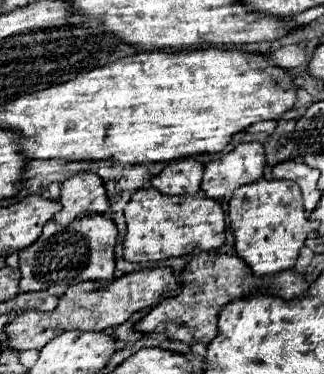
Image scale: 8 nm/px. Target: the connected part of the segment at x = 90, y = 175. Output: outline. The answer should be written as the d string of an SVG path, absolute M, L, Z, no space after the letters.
M80 172L62 182L60 196L62 210L54 216L54 222L68 226L72 220L86 214L108 214L110 202L104 190L104 182L94 172Z

